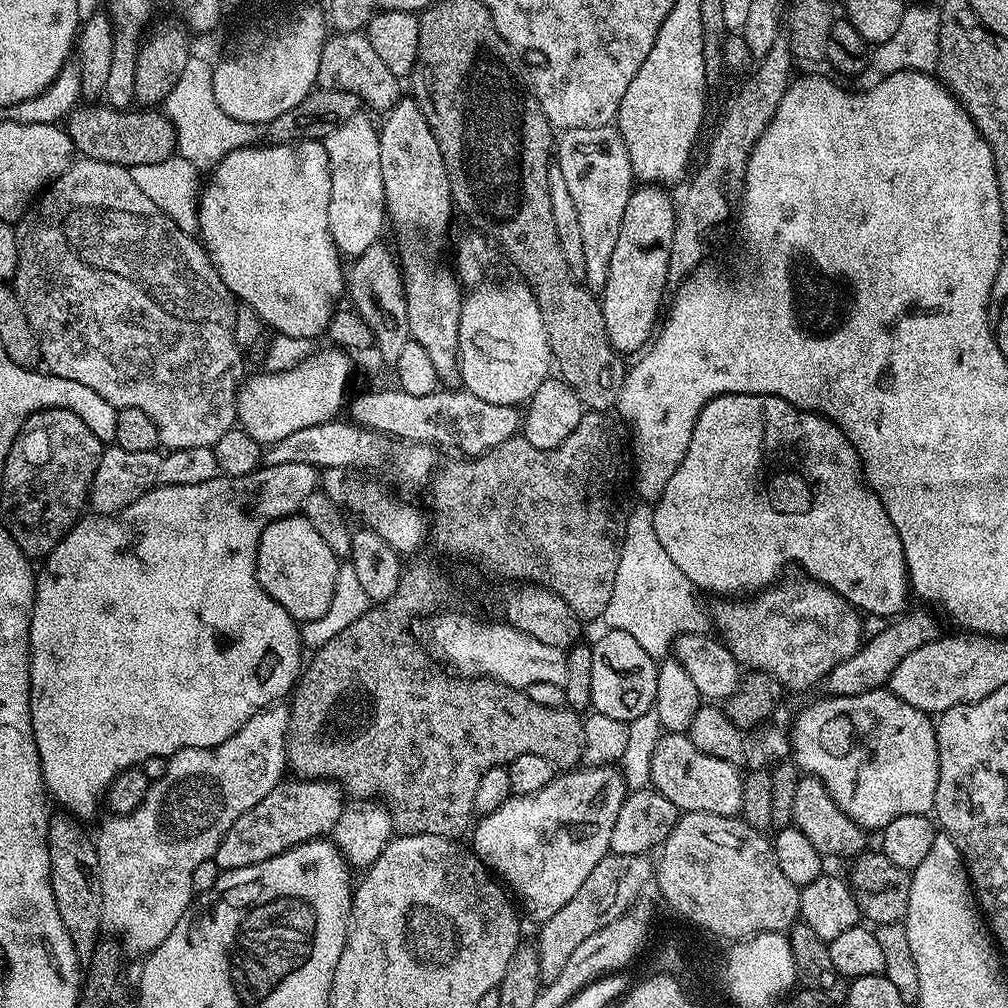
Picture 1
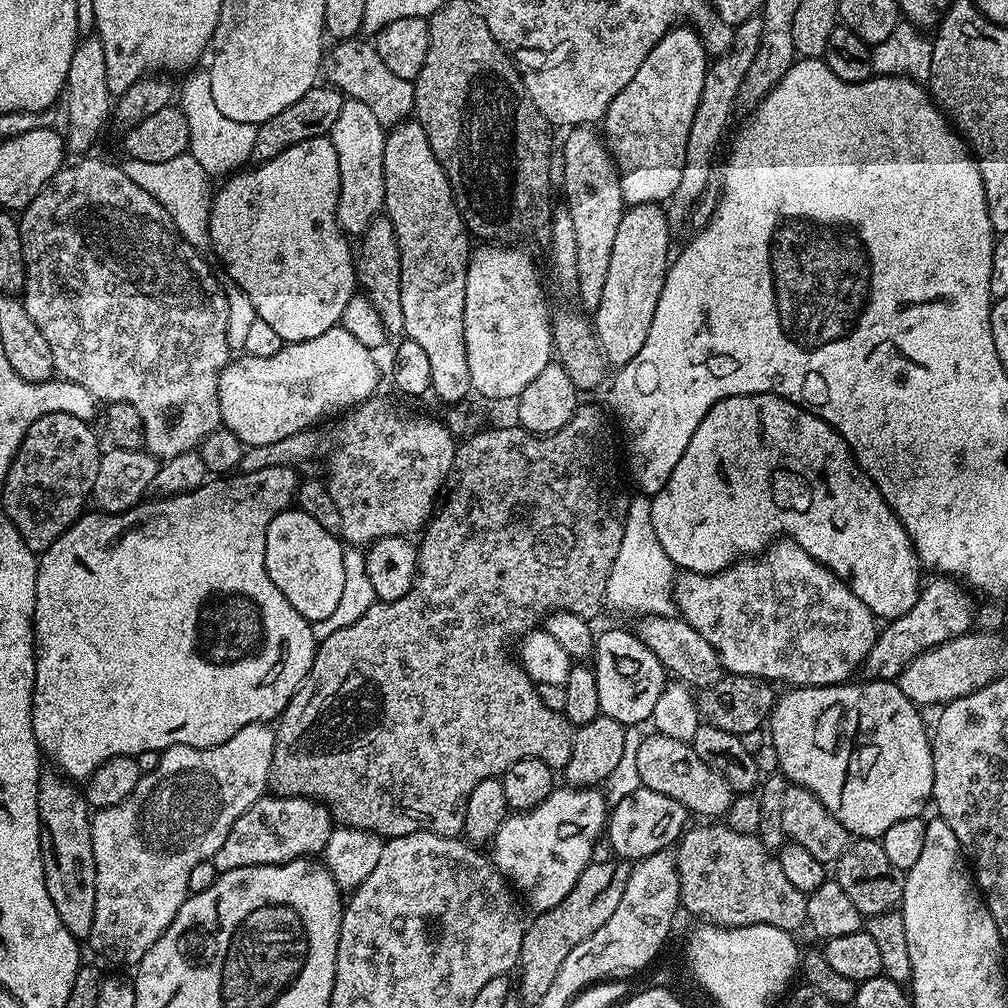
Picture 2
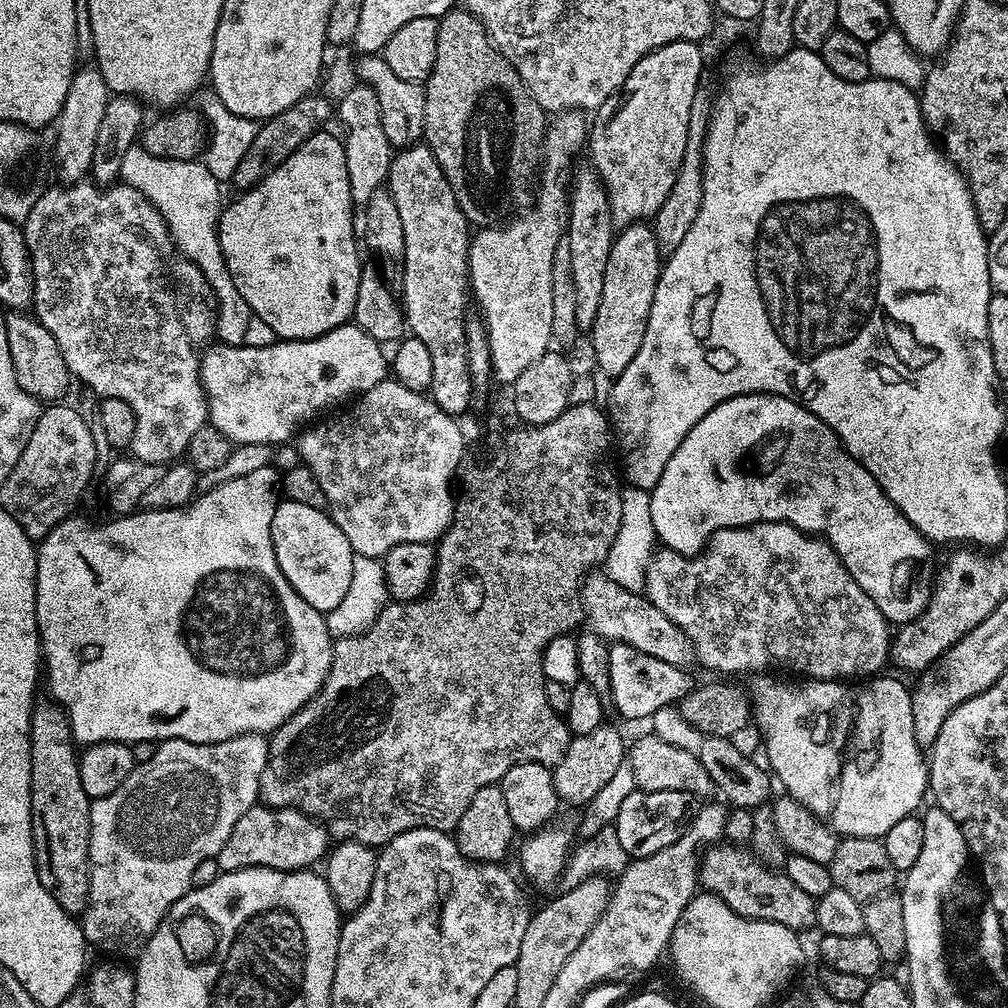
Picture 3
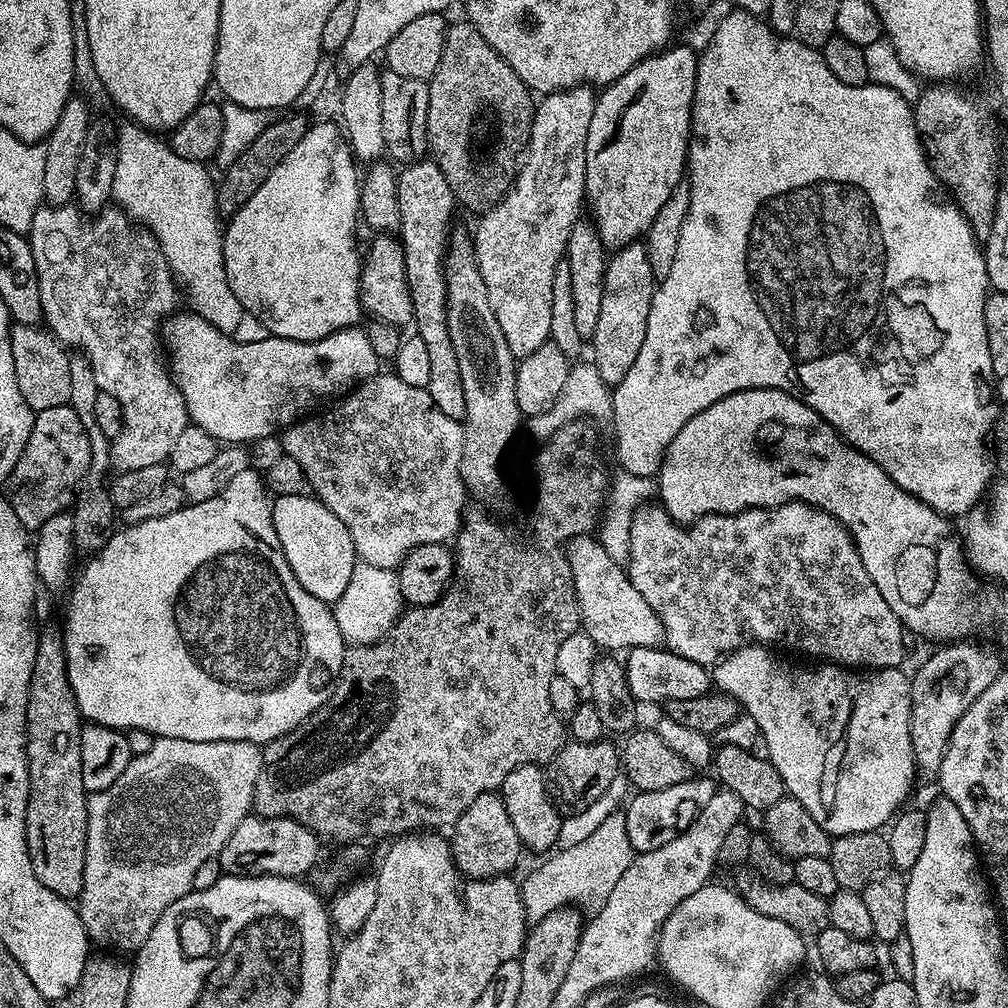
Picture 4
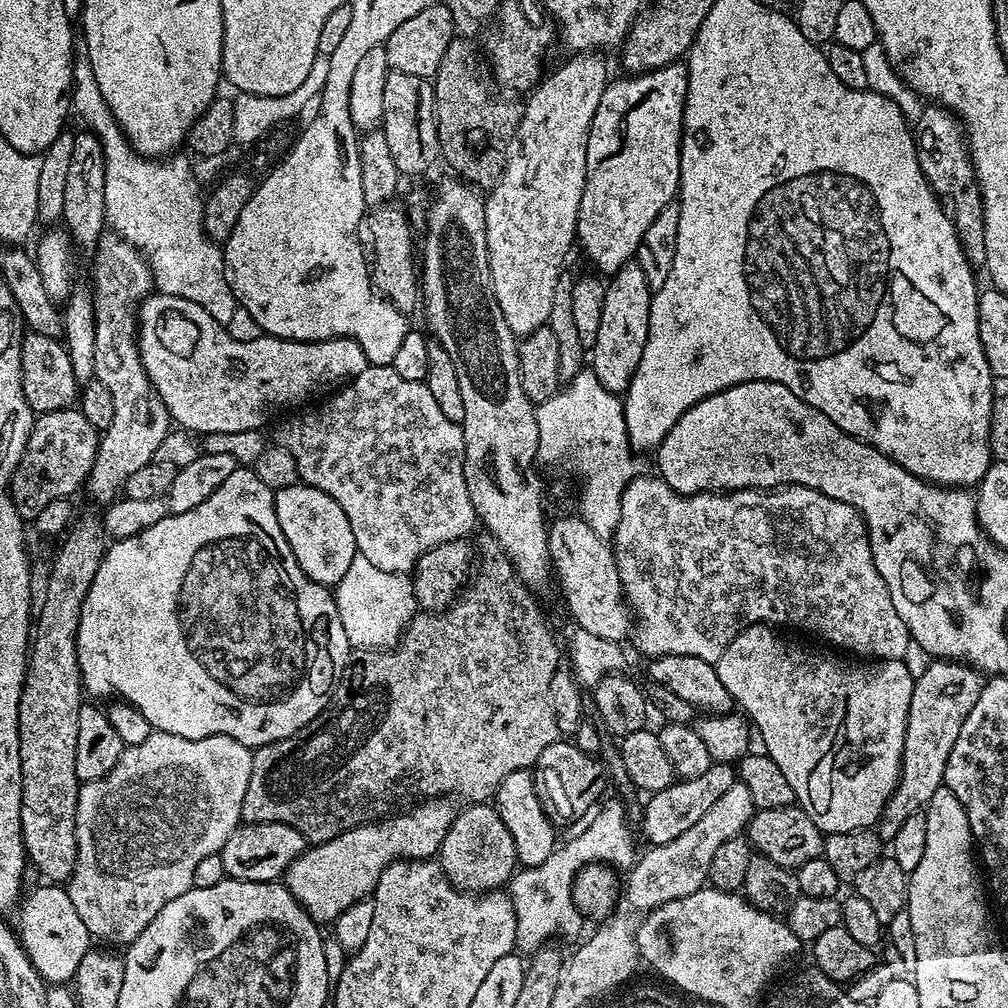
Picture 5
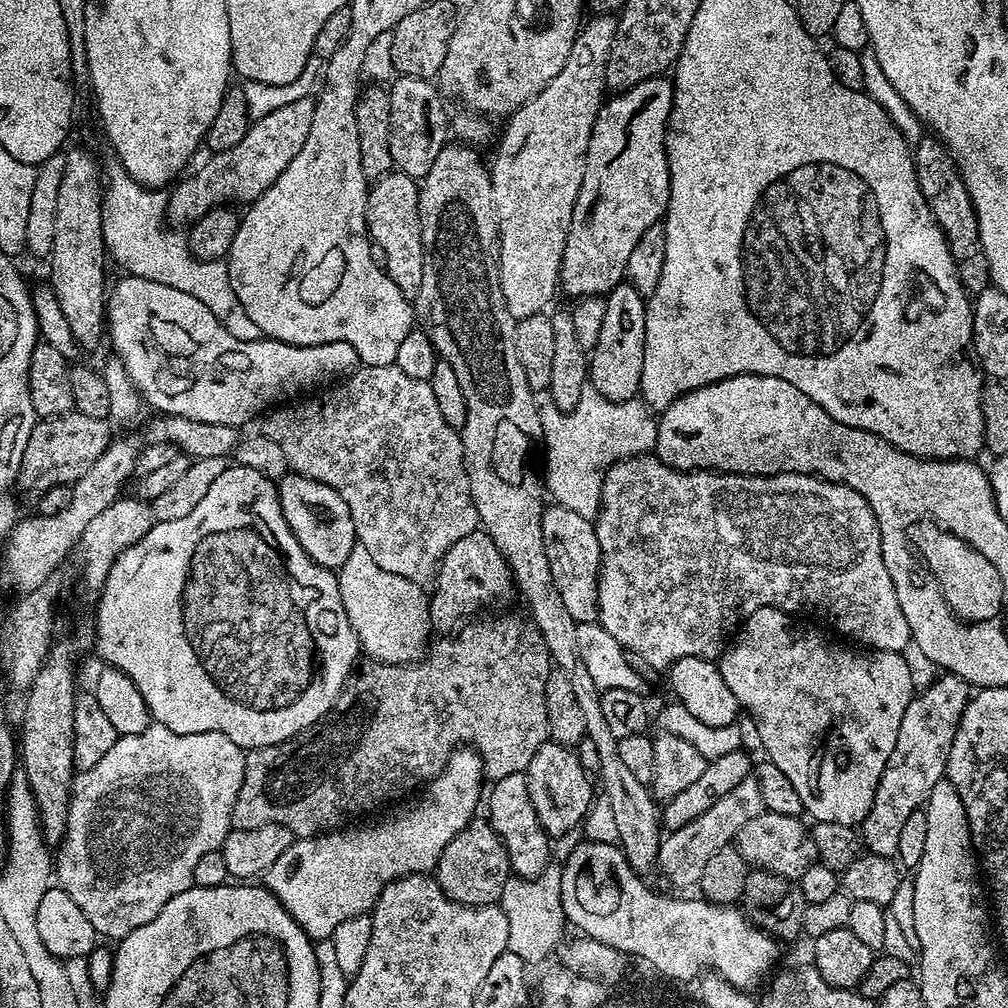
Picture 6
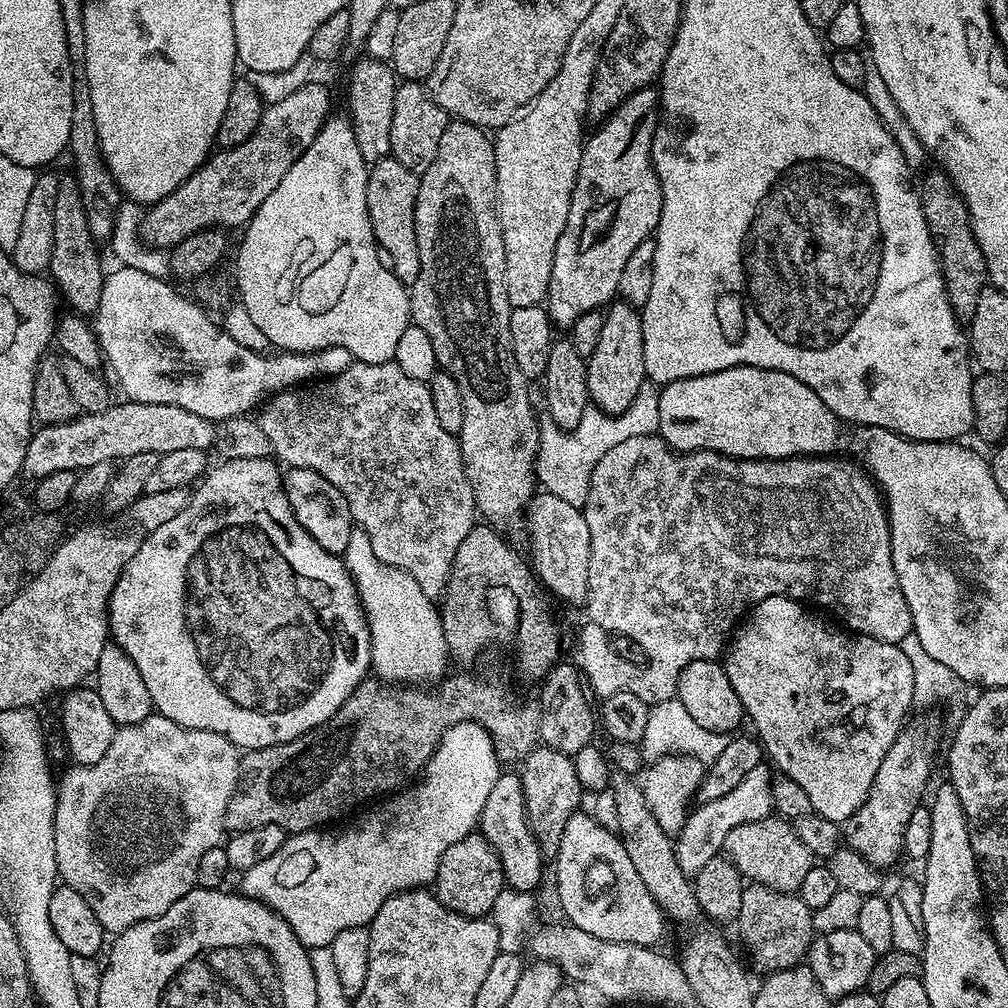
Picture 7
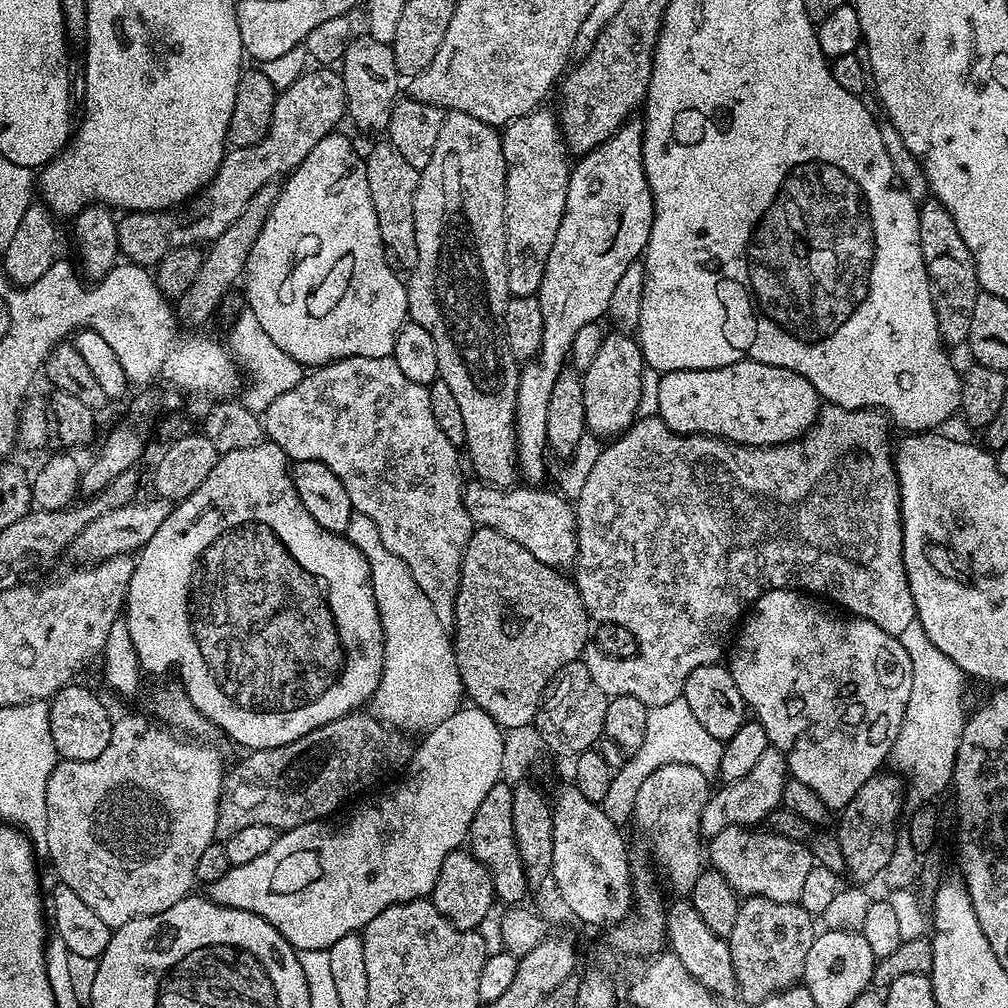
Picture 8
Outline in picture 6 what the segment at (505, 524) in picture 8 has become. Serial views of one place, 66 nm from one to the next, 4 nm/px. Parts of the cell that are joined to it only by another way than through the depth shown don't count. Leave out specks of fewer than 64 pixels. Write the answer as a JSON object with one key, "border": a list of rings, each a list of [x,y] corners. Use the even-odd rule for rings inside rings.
{"border":[[[558,503],[545,507],[540,521],[542,522],[544,553],[550,560],[550,574],[554,578],[554,586],[558,586],[558,595],[562,597],[570,618],[574,618],[577,624],[593,623],[598,616],[598,582],[600,581],[600,547],[596,537],[595,523],[582,518],[582,514],[574,514],[574,510],[566,510]]]}

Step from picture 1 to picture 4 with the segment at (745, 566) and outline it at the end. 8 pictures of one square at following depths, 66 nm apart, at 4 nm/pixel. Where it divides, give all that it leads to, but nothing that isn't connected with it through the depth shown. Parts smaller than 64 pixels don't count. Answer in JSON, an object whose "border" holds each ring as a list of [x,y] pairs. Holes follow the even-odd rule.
{"border":[[[777,388],[742,390],[722,398],[718,402],[714,402],[714,406],[706,406],[706,410],[694,414],[694,418],[690,418],[690,422],[686,422],[686,426],[682,426],[682,430],[678,430],[678,434],[674,434],[674,442],[670,442],[670,446],[664,452],[664,460],[660,463],[658,473],[658,496],[659,492],[659,503],[667,510],[668,517],[681,526],[691,525],[701,516],[735,514],[744,512],[748,508],[771,510],[793,502],[811,504],[814,508],[821,508],[824,512],[829,512],[834,519],[839,520],[848,529],[848,534],[856,544],[858,554],[862,558],[862,566],[866,566],[866,574],[870,574],[874,586],[878,586],[878,594],[882,594],[882,598],[886,598],[890,610],[894,610],[894,614],[909,633],[917,632],[920,636],[929,636],[932,640],[938,640],[936,642],[961,641],[973,635],[971,632],[976,628],[976,600],[970,596],[968,580],[970,568],[966,563],[966,552],[962,547],[961,537],[959,540],[952,533],[951,526],[948,525],[949,517],[943,512],[935,512],[930,505],[922,503],[917,496],[912,496],[906,490],[899,488],[890,478],[890,474],[886,474],[886,470],[882,470],[882,466],[878,466],[878,462],[874,462],[847,440],[843,440],[813,408],[806,406],[799,398],[791,396],[789,392],[783,392]]]}

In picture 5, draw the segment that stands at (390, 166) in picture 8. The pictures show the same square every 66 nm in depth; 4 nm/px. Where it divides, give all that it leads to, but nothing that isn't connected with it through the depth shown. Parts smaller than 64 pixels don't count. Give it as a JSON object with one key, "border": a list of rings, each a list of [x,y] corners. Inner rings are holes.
{"border":[[[386,202],[381,208],[373,208],[366,216],[366,236],[372,239],[370,252],[370,271],[372,273],[372,283],[376,285],[377,293],[383,299],[389,300],[399,312],[412,314],[412,311],[419,309],[422,304],[422,276],[418,271],[418,244],[412,241],[414,229],[408,221],[408,213],[403,207],[395,208],[395,203]]]}

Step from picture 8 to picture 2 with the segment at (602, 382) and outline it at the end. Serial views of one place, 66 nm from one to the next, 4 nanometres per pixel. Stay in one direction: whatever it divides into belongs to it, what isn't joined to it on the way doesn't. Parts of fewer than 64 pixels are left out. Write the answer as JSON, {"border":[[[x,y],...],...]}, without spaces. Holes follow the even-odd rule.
{"border":[[[633,204],[625,211],[622,222],[618,222],[602,302],[598,302],[594,313],[597,341],[609,365],[630,362],[646,346],[650,322],[654,322],[654,310],[658,310],[658,294],[662,294],[666,282],[672,235],[667,211],[660,204]]]}

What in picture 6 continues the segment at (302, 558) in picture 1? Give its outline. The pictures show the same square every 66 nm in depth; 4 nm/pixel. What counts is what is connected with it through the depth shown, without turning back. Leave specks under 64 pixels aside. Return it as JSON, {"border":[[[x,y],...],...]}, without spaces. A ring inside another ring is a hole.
{"border":[[[289,471],[278,482],[278,491],[286,526],[290,526],[304,553],[318,566],[340,569],[346,558],[350,558],[350,550],[358,543],[354,518],[350,518],[350,506],[342,502],[342,494],[314,478],[306,478],[294,471]]]}

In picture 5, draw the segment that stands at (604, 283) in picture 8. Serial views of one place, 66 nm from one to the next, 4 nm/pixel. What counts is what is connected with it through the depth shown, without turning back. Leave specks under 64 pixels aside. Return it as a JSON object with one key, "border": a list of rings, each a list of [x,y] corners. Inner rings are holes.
{"border":[[[683,63],[668,64],[653,72],[642,72],[629,75],[628,80],[613,79],[607,90],[602,94],[602,102],[598,102],[598,110],[594,110],[594,122],[590,126],[588,145],[586,146],[586,186],[582,190],[582,202],[578,206],[576,219],[576,240],[578,248],[588,255],[588,260],[593,264],[595,271],[600,274],[616,272],[622,265],[629,263],[635,257],[638,246],[642,242],[642,234],[646,234],[650,222],[658,218],[659,212],[667,204],[677,199],[680,190],[680,138],[684,133],[684,99],[688,89],[688,70]]]}

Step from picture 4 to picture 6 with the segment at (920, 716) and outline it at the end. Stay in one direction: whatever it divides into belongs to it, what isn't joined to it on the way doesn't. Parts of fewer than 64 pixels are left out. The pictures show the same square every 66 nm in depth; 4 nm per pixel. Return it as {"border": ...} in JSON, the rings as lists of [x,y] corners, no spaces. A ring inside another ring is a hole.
{"border":[[[944,674],[937,677],[930,687],[913,695],[902,716],[898,728],[898,742],[890,753],[890,762],[882,770],[870,814],[858,826],[863,847],[869,852],[895,857],[902,825],[910,814],[921,811],[928,802],[930,790],[939,780],[945,779],[950,746],[954,746],[954,734],[960,725],[965,706],[970,699],[969,685],[959,676]]]}

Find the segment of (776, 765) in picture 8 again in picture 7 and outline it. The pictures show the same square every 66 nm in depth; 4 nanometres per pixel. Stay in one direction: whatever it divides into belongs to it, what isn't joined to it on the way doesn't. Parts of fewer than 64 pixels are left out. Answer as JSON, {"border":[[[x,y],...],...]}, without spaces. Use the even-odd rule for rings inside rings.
{"border":[[[762,762],[754,766],[754,770],[750,770],[750,774],[746,774],[746,778],[742,778],[742,782],[738,782],[734,790],[730,790],[730,794],[725,794],[723,798],[714,798],[714,802],[700,804],[689,815],[674,840],[676,862],[685,876],[689,878],[695,876],[698,870],[702,870],[702,866],[706,866],[706,862],[710,862],[710,858],[721,855],[726,834],[730,834],[734,826],[742,826],[746,822],[754,822],[773,815],[773,779],[773,769]]]}

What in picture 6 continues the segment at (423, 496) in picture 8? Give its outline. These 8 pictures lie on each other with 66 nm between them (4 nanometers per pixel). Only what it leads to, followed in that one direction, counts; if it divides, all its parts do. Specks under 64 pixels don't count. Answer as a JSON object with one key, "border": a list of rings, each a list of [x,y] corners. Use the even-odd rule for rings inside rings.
{"border":[[[395,364],[364,366],[353,372],[343,382],[333,383],[331,386],[325,387],[315,394],[305,395],[295,402],[273,407],[264,419],[259,421],[259,424],[261,423],[259,431],[263,435],[269,436],[274,442],[278,442],[282,454],[286,454],[286,462],[291,471],[302,474],[306,478],[314,478],[318,482],[338,490],[338,494],[342,494],[342,502],[346,502],[346,506],[350,506],[350,518],[354,518],[354,530],[358,543],[366,546],[370,558],[374,558],[374,562],[378,562],[378,566],[382,566],[382,570],[390,570],[390,574],[410,578],[410,582],[421,586],[431,585],[435,581],[437,567],[446,554],[446,550],[450,550],[450,546],[454,546],[454,542],[458,542],[458,538],[477,531],[480,519],[472,504],[470,482],[466,478],[464,469],[464,441],[461,433],[449,426],[446,418],[442,418],[442,413],[438,411],[438,402],[434,402],[434,390],[429,386],[427,380],[409,378],[406,374],[402,374],[402,370],[398,370]]]}

